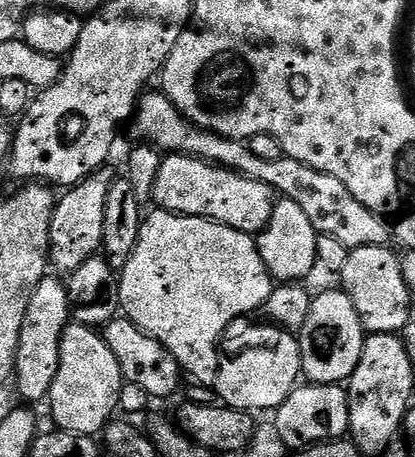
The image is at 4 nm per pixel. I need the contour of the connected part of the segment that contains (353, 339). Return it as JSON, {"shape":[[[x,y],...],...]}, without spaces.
{"shape":[[[342,289],[324,291],[317,294],[310,305],[310,317],[306,317],[306,325],[298,333],[301,349],[302,375],[308,383],[339,383],[343,384],[354,373],[358,365],[358,357],[362,357],[366,332],[358,313],[354,310],[354,303]]]}

